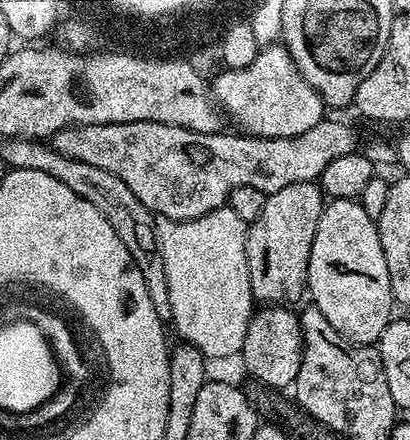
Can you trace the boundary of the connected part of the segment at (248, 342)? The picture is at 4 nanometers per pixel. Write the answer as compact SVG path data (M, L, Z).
M262 306L250 318L248 334L244 334L244 346L240 353L240 361L250 371L253 379L264 382L270 388L286 390L293 385L302 361L302 322L297 311L286 306Z

